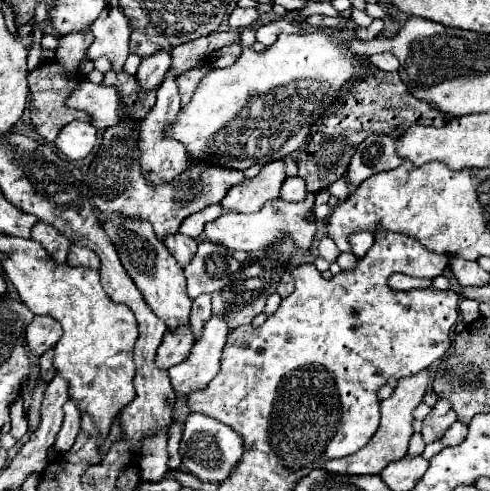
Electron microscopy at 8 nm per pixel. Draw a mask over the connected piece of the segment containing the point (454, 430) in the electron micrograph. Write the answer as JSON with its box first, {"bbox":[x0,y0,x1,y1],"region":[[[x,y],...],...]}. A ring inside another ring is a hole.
{"bbox":[441,421,467,447],"region":[[[457,421],[457,423],[455,423],[453,427],[449,427],[449,431],[443,435],[441,443],[443,443],[445,447],[453,447],[453,445],[459,445],[465,437],[467,437],[467,427]]]}

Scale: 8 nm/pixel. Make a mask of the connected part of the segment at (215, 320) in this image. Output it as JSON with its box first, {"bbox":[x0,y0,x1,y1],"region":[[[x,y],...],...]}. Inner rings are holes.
{"bbox":[169,317,227,399],"region":[[[211,317],[203,329],[203,335],[199,341],[195,341],[193,349],[191,349],[191,355],[181,363],[181,365],[175,365],[169,369],[169,379],[171,379],[171,385],[175,389],[177,395],[181,395],[183,399],[187,399],[187,395],[195,393],[195,391],[201,391],[205,389],[205,385],[211,383],[211,379],[219,373],[219,361],[221,361],[221,351],[223,351],[223,345],[227,341],[227,323],[219,317]]]}

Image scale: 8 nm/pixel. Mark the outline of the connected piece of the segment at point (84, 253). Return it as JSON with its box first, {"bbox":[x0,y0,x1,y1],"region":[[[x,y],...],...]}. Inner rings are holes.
{"bbox":[67,245,99,269],"region":[[[71,245],[71,247],[69,247],[67,263],[69,263],[71,267],[99,269],[99,257],[97,257],[91,249],[87,249],[87,247],[77,247],[77,245]]]}

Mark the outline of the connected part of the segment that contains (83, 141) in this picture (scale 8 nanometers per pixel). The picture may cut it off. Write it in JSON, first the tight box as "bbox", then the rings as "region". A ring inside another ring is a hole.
{"bbox":[55,121,97,159],"region":[[[73,121],[67,123],[55,139],[55,147],[69,159],[85,159],[95,147],[97,131],[91,123]]]}

